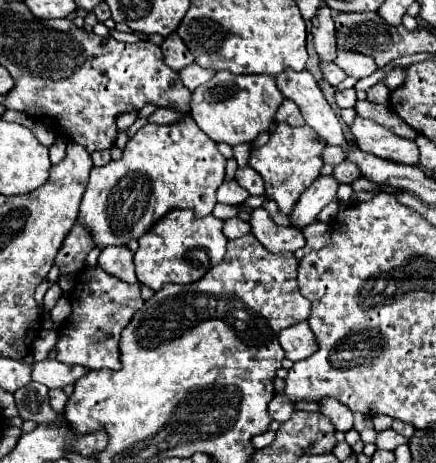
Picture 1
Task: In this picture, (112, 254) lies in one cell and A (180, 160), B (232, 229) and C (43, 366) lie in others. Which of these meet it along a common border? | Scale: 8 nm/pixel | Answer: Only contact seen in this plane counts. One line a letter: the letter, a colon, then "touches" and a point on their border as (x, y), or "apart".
A: touches (114, 244)
B: apart
C: apart

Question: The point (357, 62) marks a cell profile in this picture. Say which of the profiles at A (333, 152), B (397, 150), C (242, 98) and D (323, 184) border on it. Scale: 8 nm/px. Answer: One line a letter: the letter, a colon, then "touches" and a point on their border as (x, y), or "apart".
A: apart
B: apart
C: apart
D: apart

